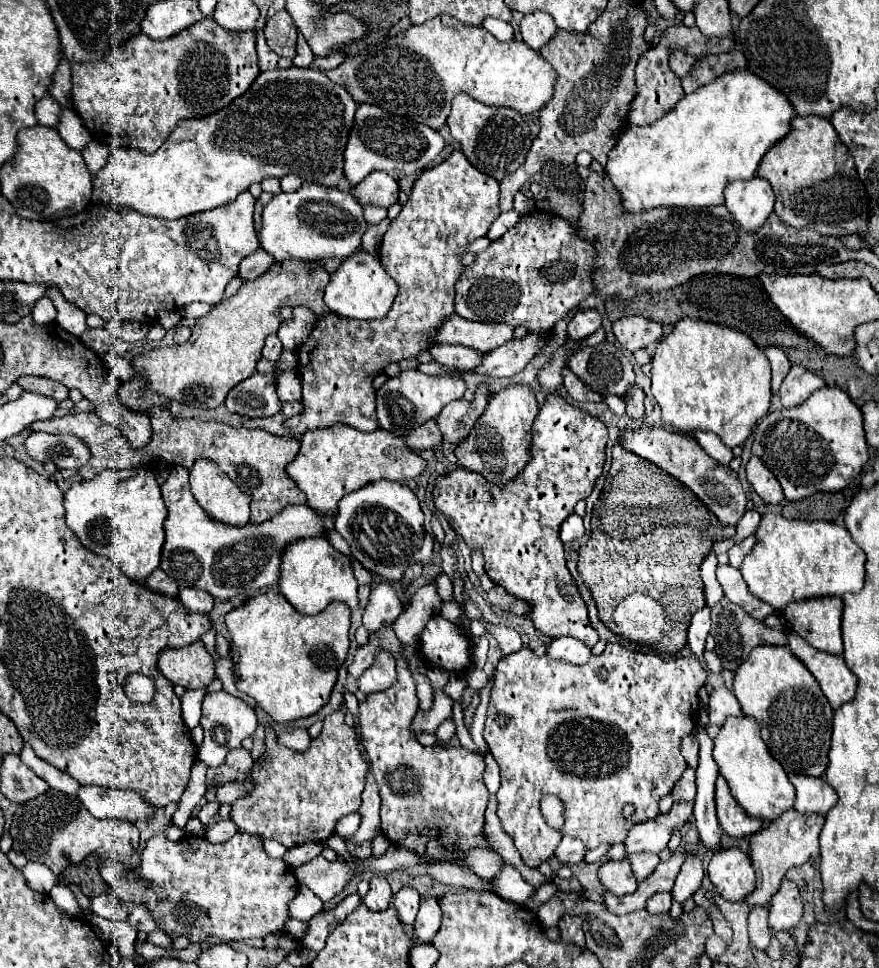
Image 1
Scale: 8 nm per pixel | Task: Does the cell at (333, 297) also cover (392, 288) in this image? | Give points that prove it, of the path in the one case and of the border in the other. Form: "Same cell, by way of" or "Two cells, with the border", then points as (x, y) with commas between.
Same cell, by way of (339, 304), (383, 284)

